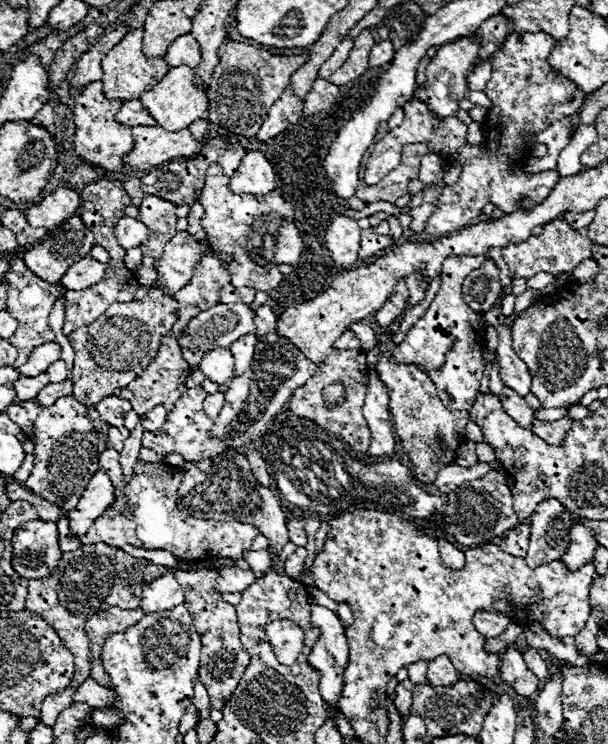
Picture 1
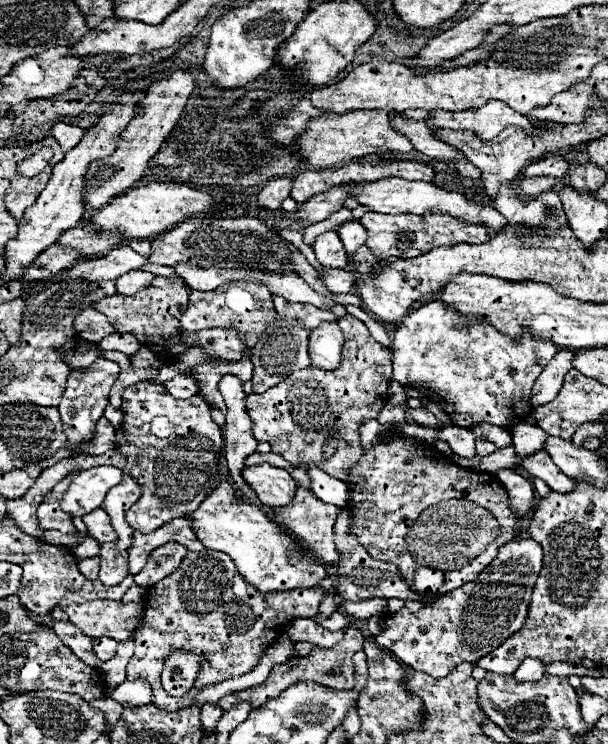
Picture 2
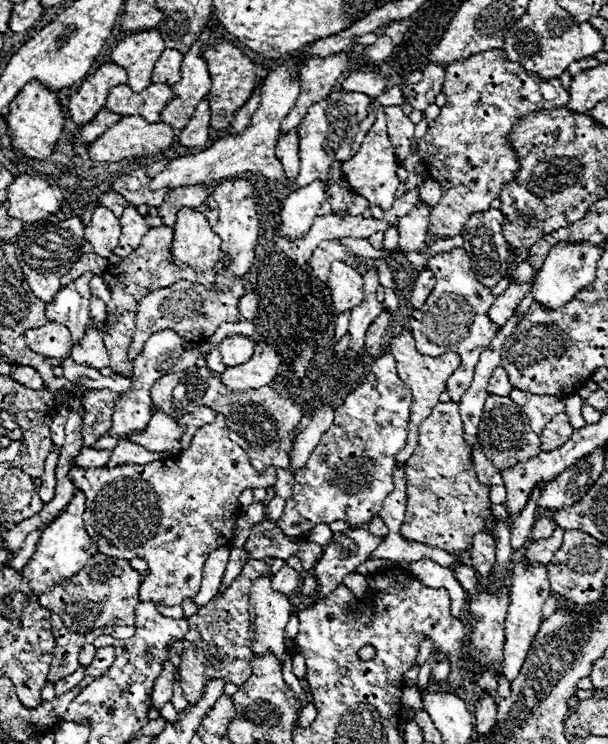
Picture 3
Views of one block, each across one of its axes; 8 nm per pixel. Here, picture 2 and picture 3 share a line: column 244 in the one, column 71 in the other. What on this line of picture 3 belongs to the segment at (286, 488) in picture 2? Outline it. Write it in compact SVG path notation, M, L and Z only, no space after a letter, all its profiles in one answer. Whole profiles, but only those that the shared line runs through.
M216 414L214 422L198 428L198 432L194 434L192 438L192 444L186 452L182 452L178 458L174 460L168 460L168 464L164 464L162 460L156 460L156 462L150 462L150 464L124 464L124 466L118 466L118 468L78 468L74 466L70 472L68 472L70 480L74 482L74 486L78 490L84 492L86 496L86 512L84 512L84 526L86 526L86 532L90 534L90 538L98 544L98 550L106 556L114 556L114 558L144 558L148 563L148 575L143 577L140 585L140 594L138 598L140 600L152 600L152 602L164 602L166 606L178 606L184 602L184 598L194 598L196 592L200 590L200 580L202 580L202 568L204 568L204 562L206 558L210 556L210 552L222 548L222 546L230 546L232 542L232 526L236 522L236 518L240 516L240 508L238 508L238 494L244 490L244 488L268 488L274 484L274 472L264 472L264 474L258 474L252 466L250 466L250 458L248 454L242 450L236 442L233 442L228 437L228 427L226 424L226 417L223 414Z

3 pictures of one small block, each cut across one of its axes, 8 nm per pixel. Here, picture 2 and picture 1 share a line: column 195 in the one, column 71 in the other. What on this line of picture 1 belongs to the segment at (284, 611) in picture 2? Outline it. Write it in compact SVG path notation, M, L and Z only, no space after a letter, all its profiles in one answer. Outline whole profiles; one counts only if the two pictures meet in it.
M82 544L74 552L64 552L62 560L58 562L56 570L48 578L32 578L28 580L28 598L26 608L30 612L38 612L42 620L46 620L54 630L58 632L60 640L66 644L66 648L74 654L76 674L70 684L60 694L50 694L42 702L40 720L48 726L56 722L62 710L66 710L72 704L72 694L86 678L90 678L92 668L92 654L90 654L90 642L84 632L84 622L90 620L90 616L104 612L112 606L116 608L138 608L142 588L150 584L150 580L166 574L170 568L150 564L144 558L132 558L130 554L122 552L120 548L110 548L108 544Z

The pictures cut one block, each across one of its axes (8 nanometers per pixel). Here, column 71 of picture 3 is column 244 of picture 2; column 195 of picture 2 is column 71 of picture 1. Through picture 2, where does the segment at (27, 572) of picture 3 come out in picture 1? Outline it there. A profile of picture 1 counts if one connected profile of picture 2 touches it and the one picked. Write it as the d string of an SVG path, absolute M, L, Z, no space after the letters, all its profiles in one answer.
M98 470L90 484L86 486L86 492L82 494L78 506L68 512L66 516L70 518L70 530L76 536L86 536L88 528L94 524L98 516L108 508L108 504L114 502L114 486L110 476L104 470Z

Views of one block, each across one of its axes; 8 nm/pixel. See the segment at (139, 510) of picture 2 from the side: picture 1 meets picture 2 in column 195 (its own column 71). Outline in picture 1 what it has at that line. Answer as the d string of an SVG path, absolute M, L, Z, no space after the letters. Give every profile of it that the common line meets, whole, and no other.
M74 396L58 398L50 406L40 406L38 400L10 404L10 408L6 408L6 414L22 428L26 438L30 438L36 448L34 470L26 486L44 500L58 504L58 508L68 514L76 508L82 492L86 490L86 484L98 470L98 456L106 450L110 424L106 424L98 416L98 410L94 406L84 406L82 402L74 400Z

